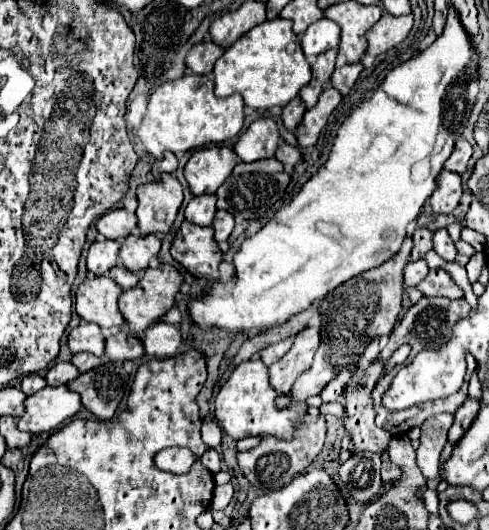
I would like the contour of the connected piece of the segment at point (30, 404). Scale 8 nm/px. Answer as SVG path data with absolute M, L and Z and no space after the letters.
M44 387L42 391L26 399L26 413L18 419L18 429L28 431L28 433L56 431L62 425L66 425L80 409L82 409L82 403L80 403L78 393L72 393L68 387Z

